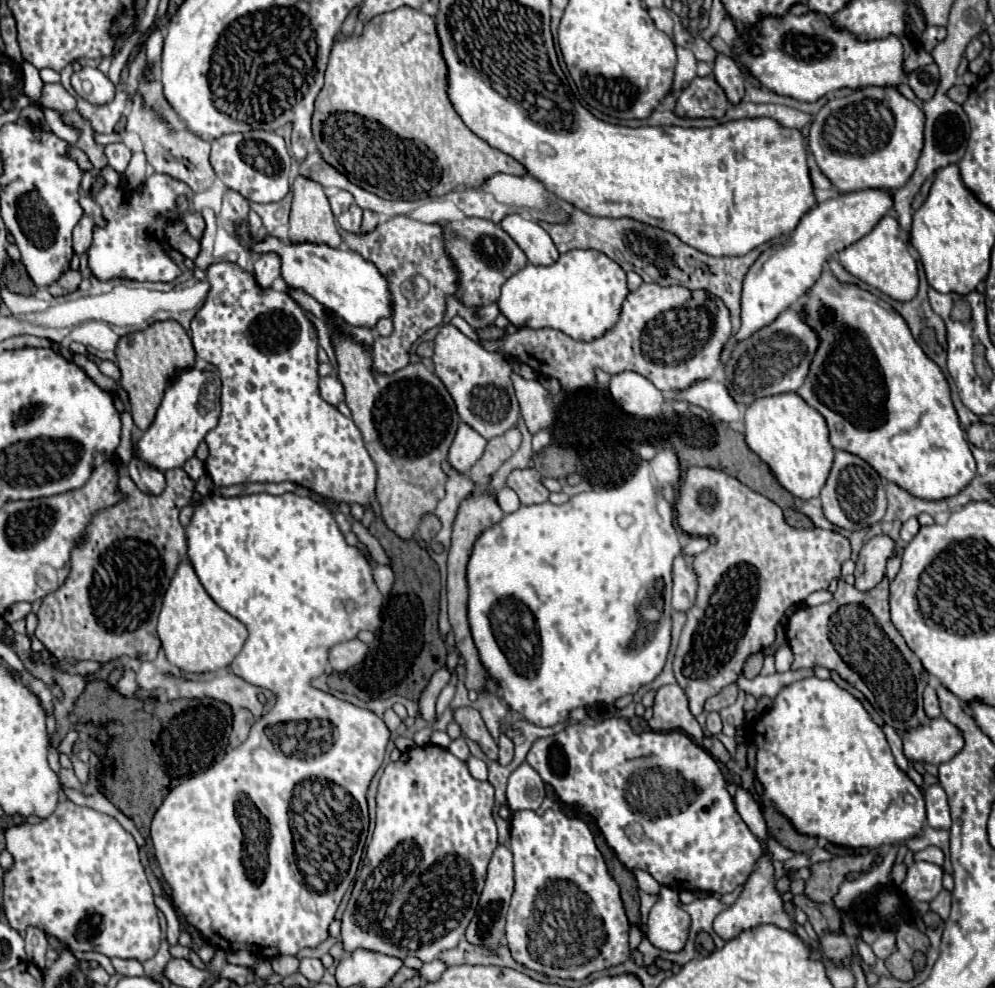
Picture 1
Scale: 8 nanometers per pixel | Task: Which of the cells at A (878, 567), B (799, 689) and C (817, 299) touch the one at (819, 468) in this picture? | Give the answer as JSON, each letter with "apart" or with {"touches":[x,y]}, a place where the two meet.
{"A":"apart","B":"apart","C":{"touches":[820,415]}}

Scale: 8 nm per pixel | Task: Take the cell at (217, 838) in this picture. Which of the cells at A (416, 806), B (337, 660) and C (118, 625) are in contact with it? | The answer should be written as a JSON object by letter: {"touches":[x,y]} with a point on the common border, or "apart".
{"A":{"touches":[356,874]},"B":{"touches":[332,646]},"C":{"touches":[186,542]}}

